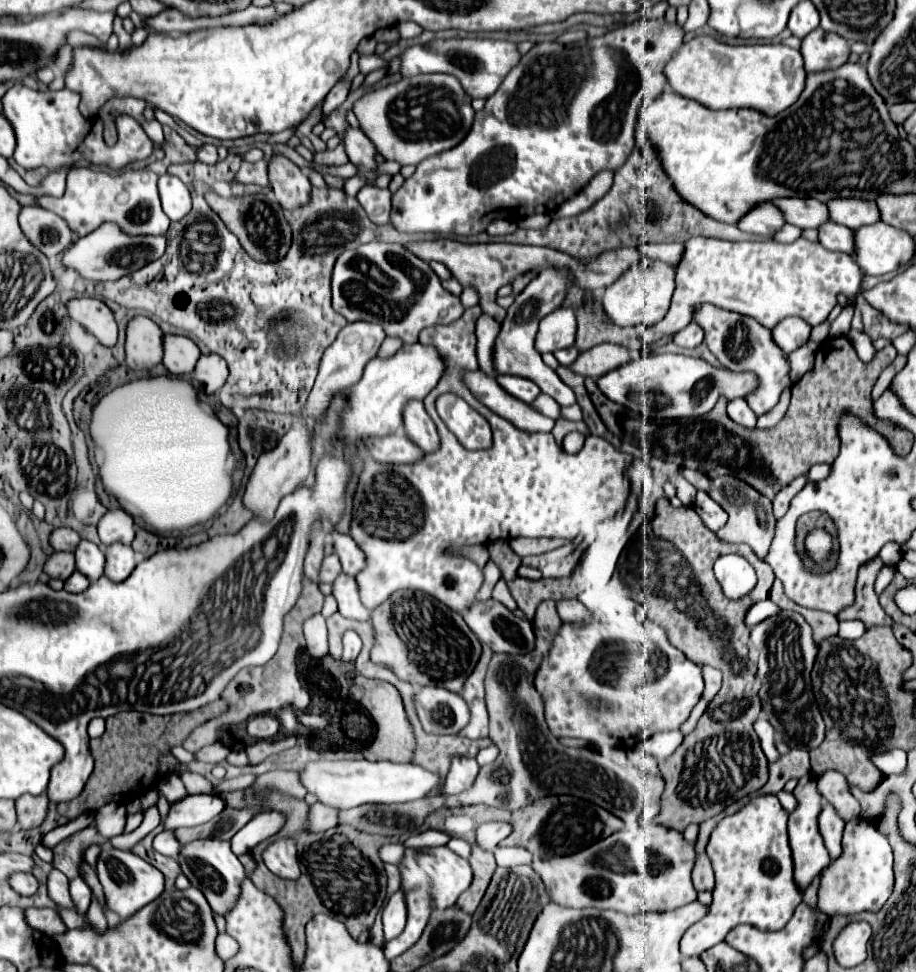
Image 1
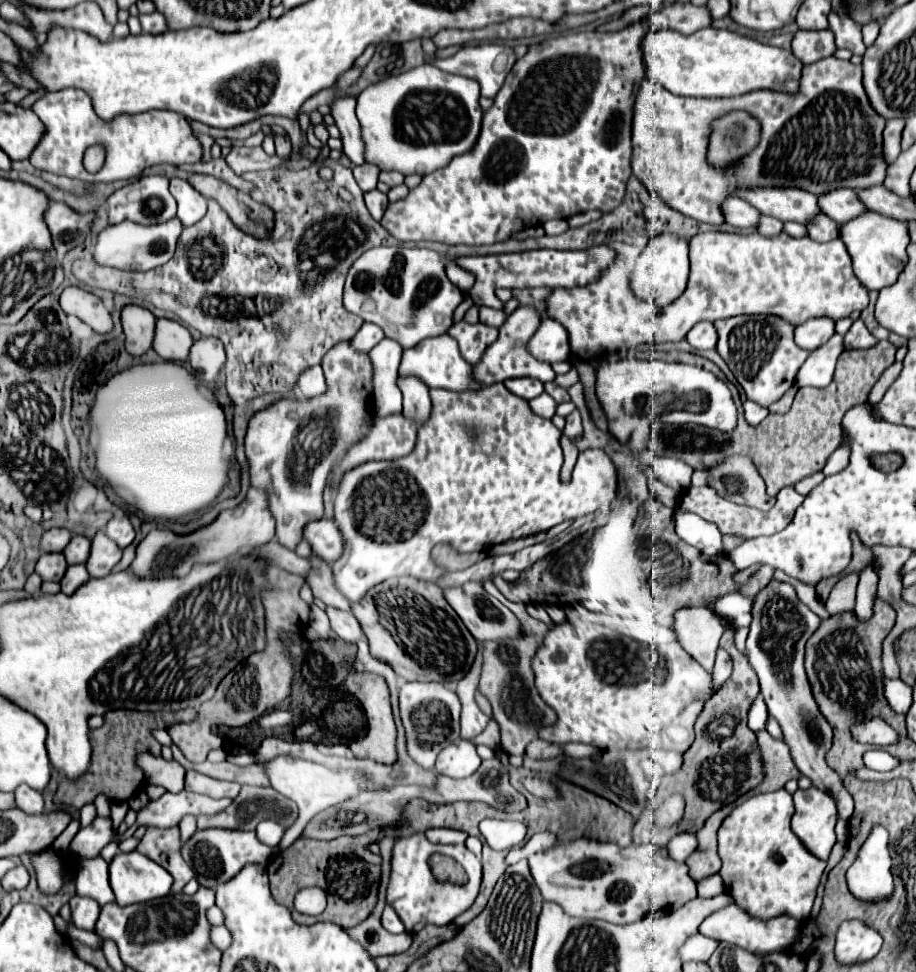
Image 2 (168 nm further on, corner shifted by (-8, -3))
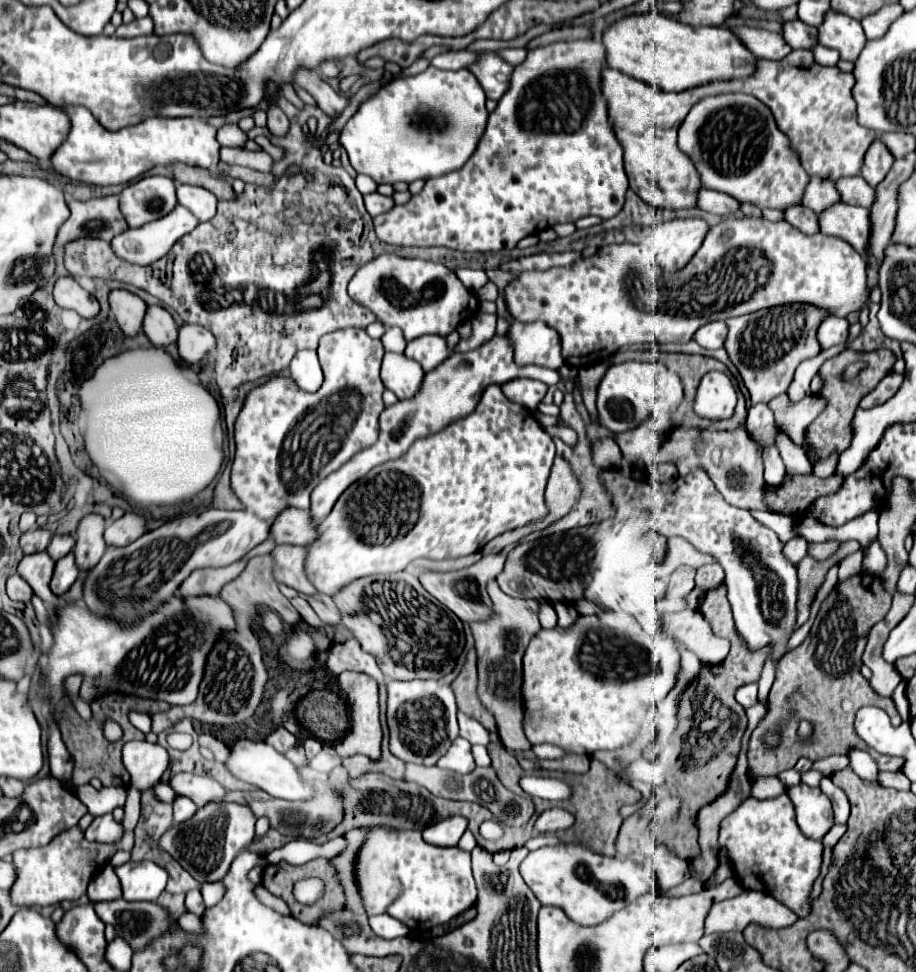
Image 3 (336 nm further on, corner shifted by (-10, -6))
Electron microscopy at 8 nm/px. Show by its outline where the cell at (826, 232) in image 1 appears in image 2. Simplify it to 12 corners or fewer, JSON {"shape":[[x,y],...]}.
{"shape":[[826,214],[808,220],[808,238],[828,242],[838,238],[838,224]]}

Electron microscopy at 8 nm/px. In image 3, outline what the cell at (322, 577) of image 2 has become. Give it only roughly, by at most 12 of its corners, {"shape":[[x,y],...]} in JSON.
{"shape":[[276,545],[276,581],[304,595],[306,577],[306,547]]}

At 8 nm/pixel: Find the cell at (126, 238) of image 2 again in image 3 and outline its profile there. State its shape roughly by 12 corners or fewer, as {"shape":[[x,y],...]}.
{"shape":[[176,205],[172,213],[116,235],[116,257],[134,265],[166,257],[198,221]]}

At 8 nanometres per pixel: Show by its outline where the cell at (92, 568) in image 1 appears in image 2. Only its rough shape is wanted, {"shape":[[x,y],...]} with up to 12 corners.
{"shape":[[74,534],[62,554],[68,564],[84,564],[88,538]]}

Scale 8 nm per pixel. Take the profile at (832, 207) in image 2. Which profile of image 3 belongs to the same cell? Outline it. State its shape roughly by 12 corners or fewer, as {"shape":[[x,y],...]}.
{"shape":[[812,177],[802,205],[822,213],[840,203],[834,181]]}

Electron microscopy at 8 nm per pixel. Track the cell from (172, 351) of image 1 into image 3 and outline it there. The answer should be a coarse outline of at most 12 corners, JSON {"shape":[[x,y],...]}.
{"shape":[[156,305],[144,317],[154,347],[178,343],[174,317]]}

